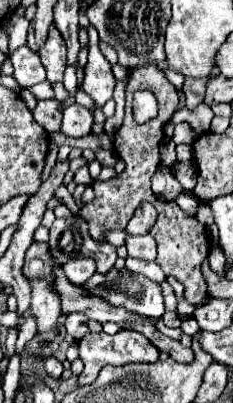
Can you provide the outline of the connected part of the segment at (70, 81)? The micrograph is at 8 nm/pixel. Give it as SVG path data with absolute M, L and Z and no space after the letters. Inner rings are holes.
M67 66L64 77L63 77L63 85L69 91L70 96L67 100L62 102L62 111L66 108L66 106L70 106L75 102L75 95L77 92L77 67Z

